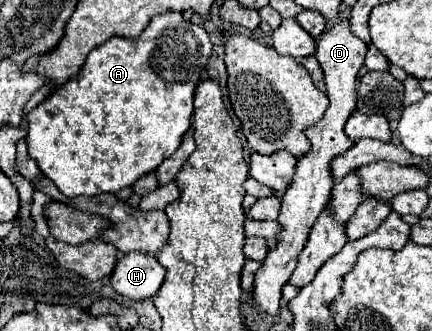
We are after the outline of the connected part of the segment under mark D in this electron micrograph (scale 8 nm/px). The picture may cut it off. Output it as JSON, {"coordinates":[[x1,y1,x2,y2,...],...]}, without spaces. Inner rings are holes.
{"coordinates":[[341,19,333,29,329,29,327,33,323,33,317,39,315,57,325,75,325,87,327,87,325,95,329,97,329,107,327,107,323,119,305,131,307,139,311,141,311,149,309,149,309,153,299,157,293,181,291,181,289,189,285,191,285,195,281,197,281,213,277,217,281,231,277,233,275,245,267,251,267,255,255,275,253,303,257,305,259,311,263,311,267,315,279,315,281,289,289,281,289,277,297,265,297,255,303,251,315,219,327,207,327,193,331,193,331,185,333,185,331,161,335,157,343,155,353,145,353,141,345,135,345,123,351,117,351,113,355,111,357,73,363,65,365,53,367,53,367,45,361,39,357,39,355,35,351,35,347,19]]}

